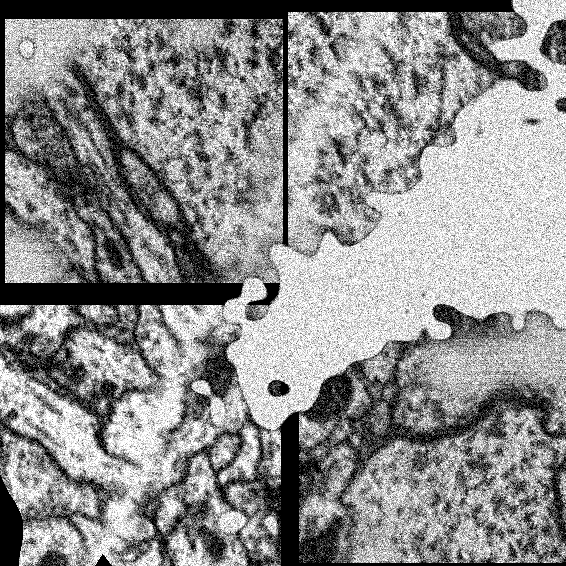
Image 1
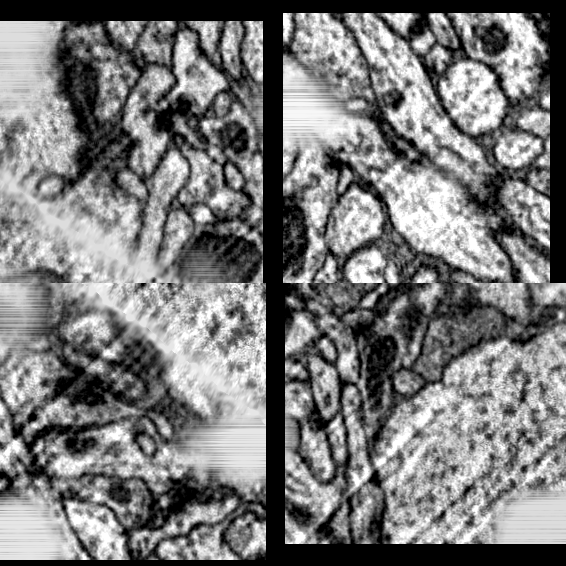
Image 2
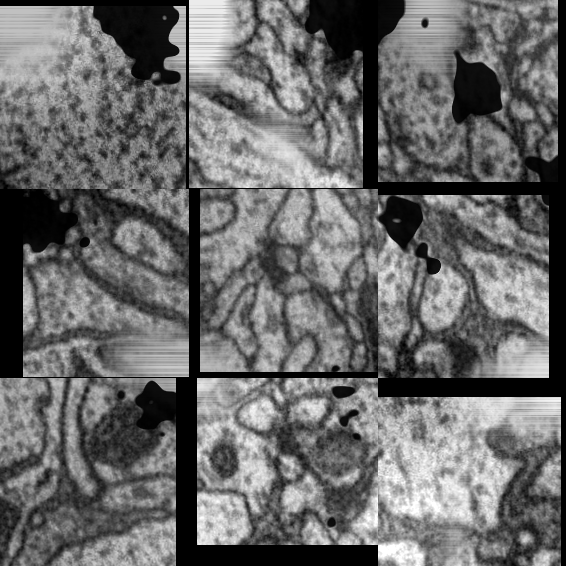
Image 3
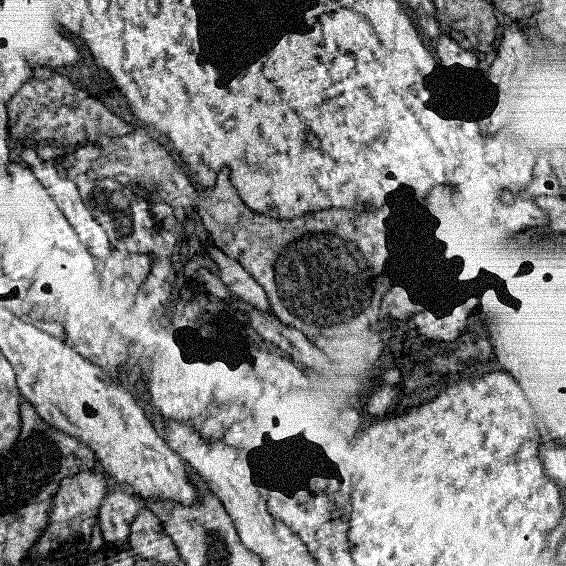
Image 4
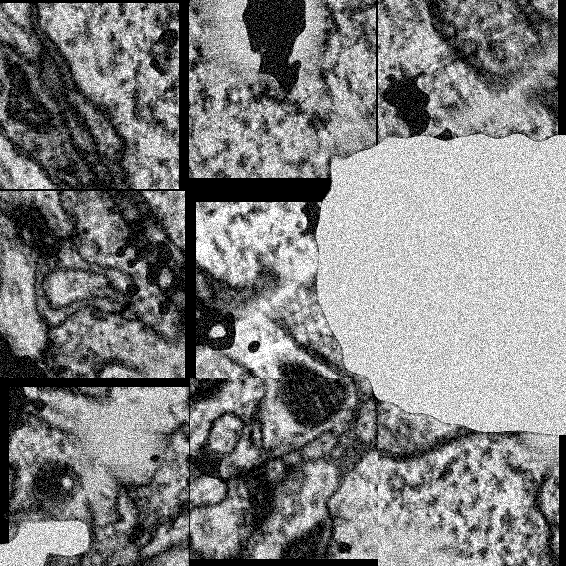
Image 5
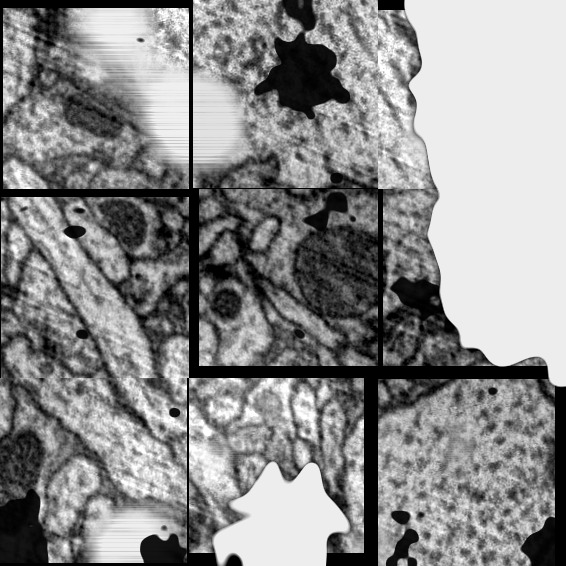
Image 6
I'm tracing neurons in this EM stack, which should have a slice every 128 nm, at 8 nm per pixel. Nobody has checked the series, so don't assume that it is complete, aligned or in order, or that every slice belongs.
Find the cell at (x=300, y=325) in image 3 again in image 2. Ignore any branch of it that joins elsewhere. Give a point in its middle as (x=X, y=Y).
(x=207, y=186)

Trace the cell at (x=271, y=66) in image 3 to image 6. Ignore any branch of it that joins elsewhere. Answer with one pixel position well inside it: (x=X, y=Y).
(x=269, y=404)

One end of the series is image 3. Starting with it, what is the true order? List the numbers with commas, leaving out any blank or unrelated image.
3, 2, 6, 4, 1, 5

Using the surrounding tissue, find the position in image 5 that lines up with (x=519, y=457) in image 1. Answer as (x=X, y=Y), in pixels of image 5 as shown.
(x=498, y=468)

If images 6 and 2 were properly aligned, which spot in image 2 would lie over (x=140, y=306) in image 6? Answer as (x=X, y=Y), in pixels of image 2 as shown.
(x=415, y=33)

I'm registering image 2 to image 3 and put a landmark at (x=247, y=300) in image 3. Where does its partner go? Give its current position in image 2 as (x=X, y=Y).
(x=112, y=132)

